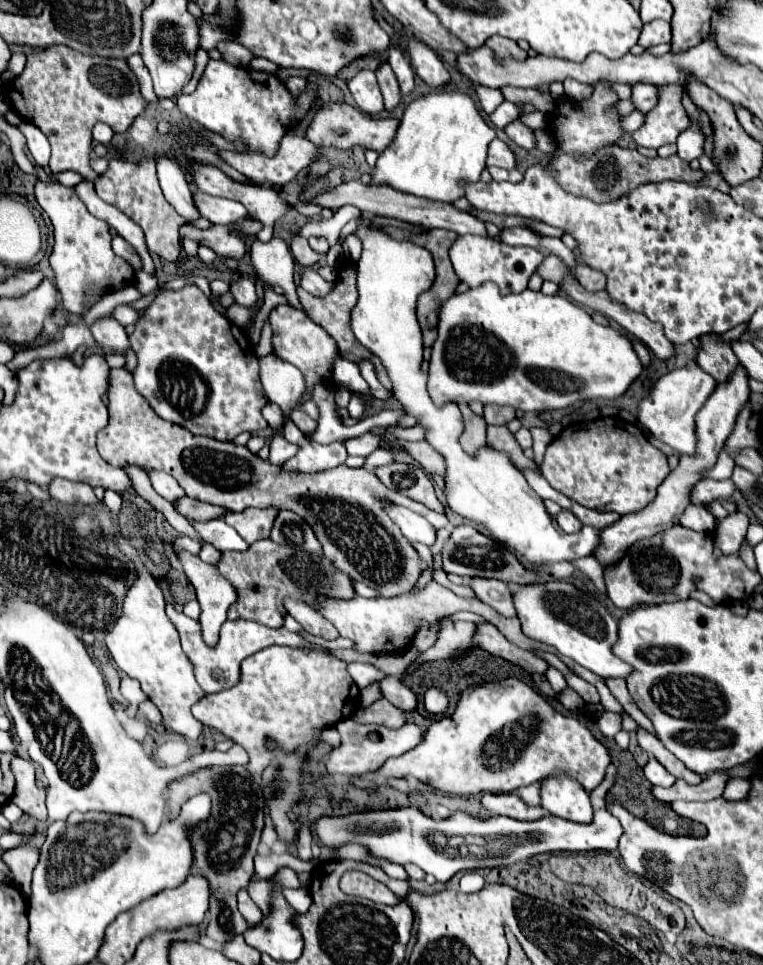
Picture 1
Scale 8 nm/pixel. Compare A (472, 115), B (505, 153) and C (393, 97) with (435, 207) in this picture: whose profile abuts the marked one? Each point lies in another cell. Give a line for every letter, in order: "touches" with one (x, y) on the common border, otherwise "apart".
A: touches (411, 193)
B: apart
C: apart

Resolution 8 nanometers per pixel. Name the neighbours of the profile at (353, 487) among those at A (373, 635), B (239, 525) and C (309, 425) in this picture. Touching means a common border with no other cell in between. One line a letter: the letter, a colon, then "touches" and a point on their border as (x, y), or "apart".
A: touches (392, 596)
B: touches (249, 508)
C: apart

